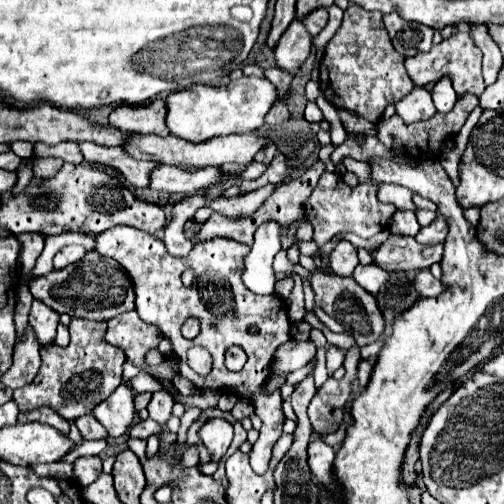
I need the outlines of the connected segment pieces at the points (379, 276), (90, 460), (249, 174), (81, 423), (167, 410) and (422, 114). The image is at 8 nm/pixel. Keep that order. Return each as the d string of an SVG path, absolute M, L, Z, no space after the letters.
M362 266L362 268L356 268L352 276L354 276L354 280L356 280L364 290L368 290L370 294L376 294L376 292L388 282L388 272L382 270L382 268Z
M82 456L74 462L74 478L78 480L80 486L92 484L92 480L100 476L100 472L102 472L100 456Z
M250 162L248 166L246 166L246 170L242 172L242 178L248 178L248 180L254 180L254 178L260 178L262 174L264 174L264 170L266 170L266 164L262 164L262 162Z
M90 414L80 416L76 420L76 426L78 426L78 430L80 430L84 440L104 440L104 438L108 438L106 428L94 416L90 416Z
M160 390L160 392L154 392L152 394L152 400L148 404L148 412L150 412L150 418L158 424L166 424L166 420L170 418L172 414L172 406L174 406L174 400L172 396L166 392L166 390Z
M416 86L404 100L396 102L396 114L404 118L404 122L420 122L428 120L436 114L436 106L432 102L432 92L424 86Z

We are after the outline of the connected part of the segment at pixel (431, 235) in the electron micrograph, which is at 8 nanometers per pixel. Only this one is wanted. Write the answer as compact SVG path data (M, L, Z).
M438 216L432 224L428 224L426 228L422 228L418 234L416 234L416 240L418 242L424 242L424 244L440 244L448 234L448 224L446 224L446 218L444 216Z

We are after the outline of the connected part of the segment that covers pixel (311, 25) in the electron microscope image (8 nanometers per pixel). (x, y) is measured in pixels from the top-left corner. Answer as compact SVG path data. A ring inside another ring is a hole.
M316 8L316 10L308 12L308 16L304 16L302 22L308 28L308 32L312 36L316 36L326 26L326 22L328 22L328 10L326 8Z

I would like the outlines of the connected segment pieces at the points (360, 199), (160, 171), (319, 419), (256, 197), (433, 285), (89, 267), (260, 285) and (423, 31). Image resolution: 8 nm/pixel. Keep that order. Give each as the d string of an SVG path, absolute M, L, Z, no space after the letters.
M324 172L320 176L318 186L304 202L304 214L308 222L314 226L314 242L318 246L324 246L328 240L332 240L340 232L354 232L360 238L370 238L388 226L394 212L396 208L392 204L378 202L376 186L358 184L356 188L350 188L340 176L330 172Z
M158 166L156 172L152 172L150 188L186 196L186 194L192 194L196 190L204 190L204 188L210 188L214 184L220 184L224 180L226 180L226 176L222 176L222 180L220 180L220 170L212 168L212 166L194 170L194 172L180 170L174 166Z
M354 346L346 350L344 368L346 374L340 380L328 378L308 406L308 416L312 430L318 436L332 434L344 420L344 406L352 392L352 382L356 380L356 366L360 362L360 348Z
M266 184L264 188L260 190L254 190L254 192L248 192L248 194L242 194L242 196L232 196L232 198L214 198L210 202L210 208L214 214L222 214L226 218L248 218L252 216L262 204L264 200L276 190L274 184Z
M420 270L420 272L414 276L412 286L416 288L416 292L418 292L420 296L438 296L438 294L444 290L442 282L440 282L438 278L434 278L434 276L430 274L430 270Z
M86 252L80 262L70 264L64 270L52 270L46 276L32 278L28 286L34 298L42 300L58 314L66 312L74 318L110 320L118 314L134 310L134 290L128 274L120 268L120 264L116 264L116 260L102 258L98 252Z
M266 222L256 230L254 244L250 254L246 256L246 268L242 280L246 288L256 294L274 294L274 270L272 260L276 252L282 248L280 244L280 224Z
M396 12L384 16L384 26L392 38L394 48L402 56L414 56L418 52L428 52L432 46L434 28L428 28L420 22L408 22Z

